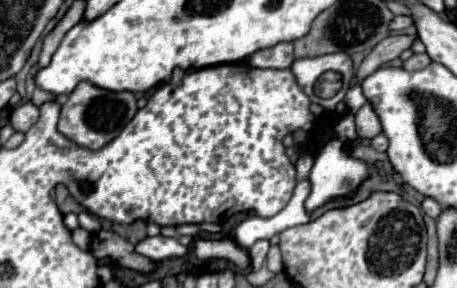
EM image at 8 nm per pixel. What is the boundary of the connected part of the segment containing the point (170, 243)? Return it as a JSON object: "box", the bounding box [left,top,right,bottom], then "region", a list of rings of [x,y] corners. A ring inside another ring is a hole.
{"box":[136,237,186,261],"region":[[[146,237],[136,245],[136,251],[152,261],[164,261],[164,259],[178,259],[186,253],[186,247],[172,237]]]}

